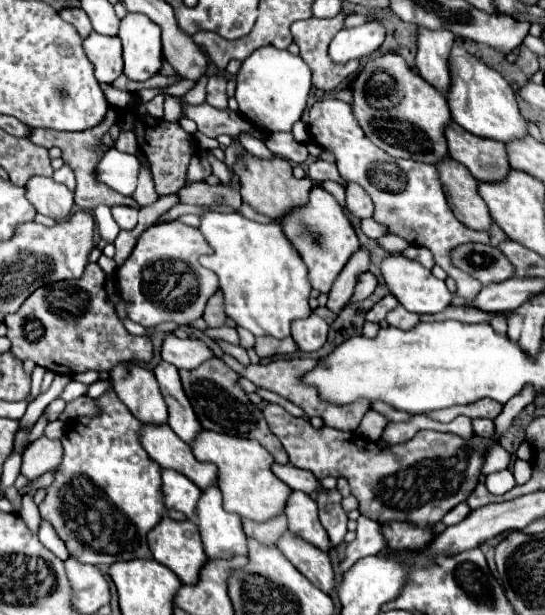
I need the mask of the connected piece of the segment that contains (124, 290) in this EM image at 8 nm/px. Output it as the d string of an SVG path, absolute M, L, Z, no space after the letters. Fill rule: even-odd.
M180 221L148 227L140 235L132 255L116 271L120 297L128 303L128 319L142 327L156 327L164 321L188 325L202 317L206 301L218 291L218 277L198 263L200 255L210 253L212 247L202 239L202 233L196 227Z

